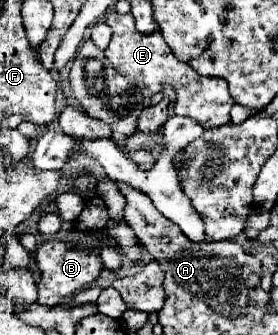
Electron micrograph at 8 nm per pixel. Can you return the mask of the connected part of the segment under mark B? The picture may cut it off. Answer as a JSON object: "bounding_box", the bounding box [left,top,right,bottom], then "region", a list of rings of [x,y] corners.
{"bounding_box":[36,240,102,306],"region":[[[58,240],[44,242],[36,252],[36,262],[38,262],[38,268],[42,270],[42,280],[38,284],[38,304],[44,304],[44,306],[62,304],[66,296],[94,282],[102,268],[102,260],[95,253],[90,253],[88,248]]]}

